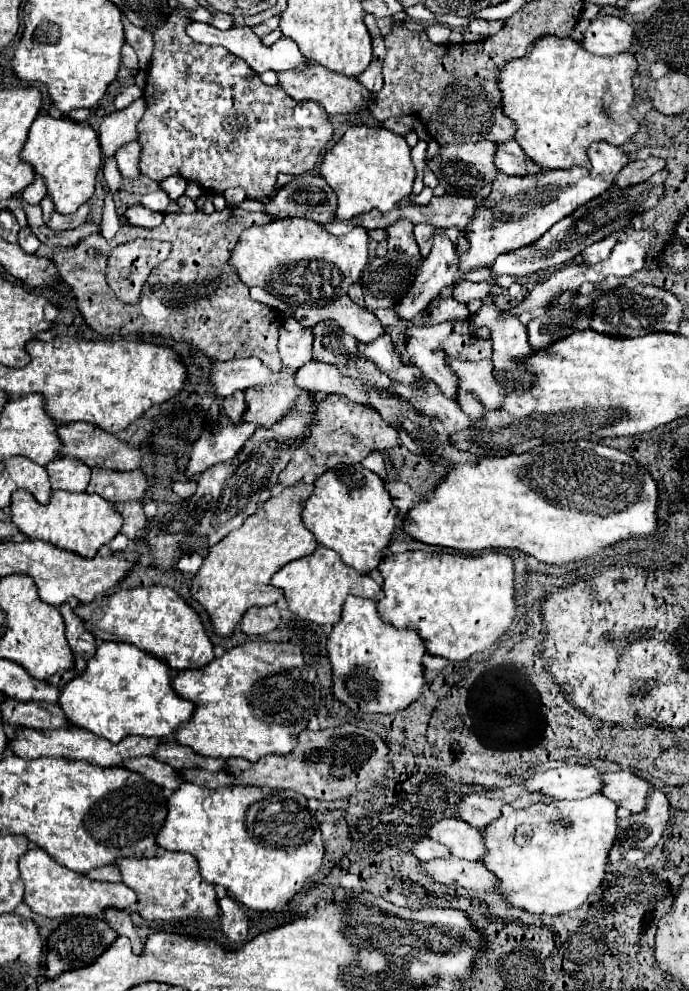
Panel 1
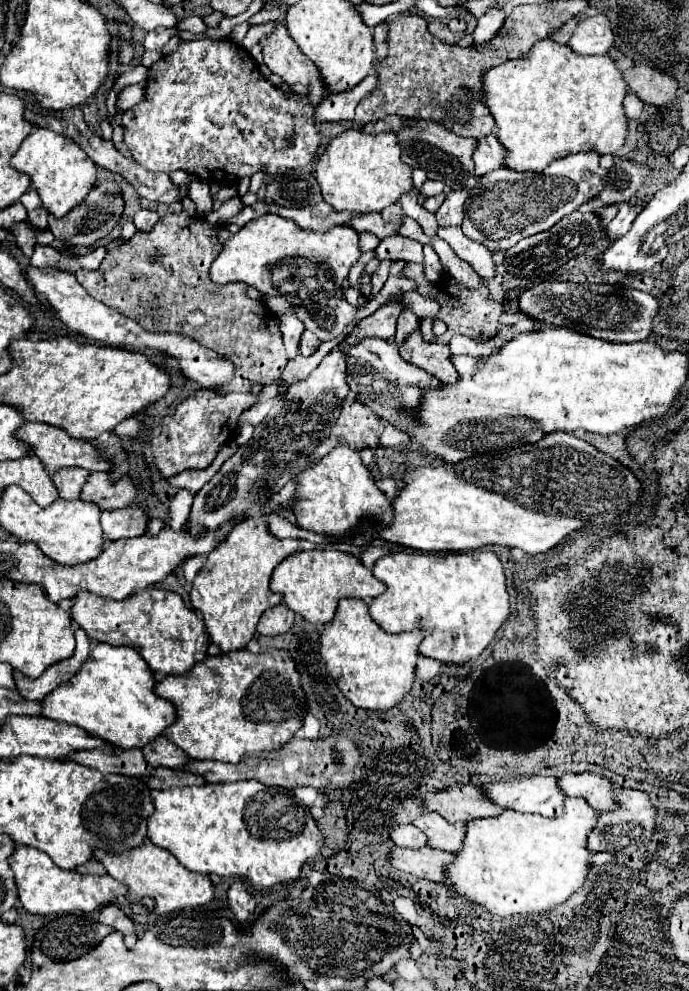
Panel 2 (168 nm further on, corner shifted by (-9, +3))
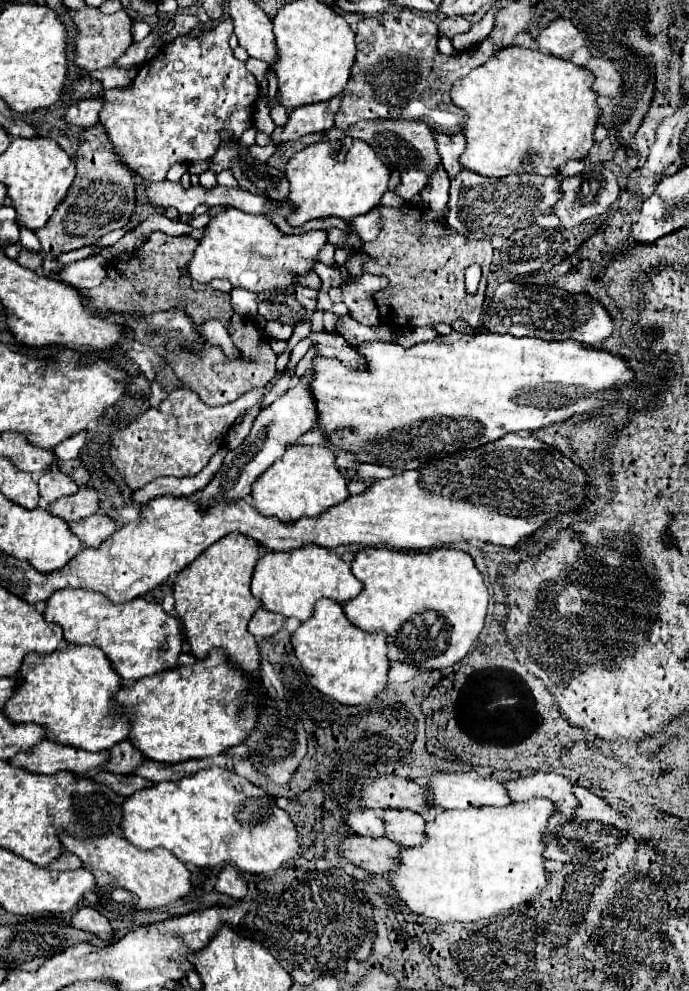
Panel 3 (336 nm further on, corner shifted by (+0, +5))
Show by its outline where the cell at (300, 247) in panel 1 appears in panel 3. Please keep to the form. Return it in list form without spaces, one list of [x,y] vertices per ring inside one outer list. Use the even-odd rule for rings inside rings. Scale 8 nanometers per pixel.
[[[228,208],[210,220],[188,270],[190,276],[200,284],[206,284],[214,278],[224,278],[230,280],[234,288],[244,288],[250,292],[292,288],[298,286],[300,276],[314,270],[314,264],[318,262],[318,252],[326,244],[326,230],[310,230],[306,234],[284,234],[268,216],[246,214],[238,208]]]

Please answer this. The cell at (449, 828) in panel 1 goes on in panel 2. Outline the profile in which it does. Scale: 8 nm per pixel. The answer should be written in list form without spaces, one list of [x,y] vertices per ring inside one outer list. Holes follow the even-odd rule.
[[[425,812],[411,824],[417,826],[427,836],[427,846],[437,850],[457,852],[465,838],[465,826],[455,826],[451,822],[445,822],[445,818],[435,812]]]

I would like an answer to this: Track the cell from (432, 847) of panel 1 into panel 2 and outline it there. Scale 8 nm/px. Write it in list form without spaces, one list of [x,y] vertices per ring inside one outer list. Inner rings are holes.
[[[395,824],[391,826],[391,840],[397,846],[405,846],[405,848],[423,848],[427,846],[425,836],[419,834],[419,830],[411,824]]]

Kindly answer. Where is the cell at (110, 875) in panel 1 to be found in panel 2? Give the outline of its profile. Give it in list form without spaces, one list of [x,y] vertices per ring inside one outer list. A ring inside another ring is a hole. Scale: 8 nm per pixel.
[[[91,860],[91,862],[85,862],[83,866],[77,866],[77,872],[79,874],[105,874],[105,868],[103,868],[103,864],[99,862],[99,860]]]

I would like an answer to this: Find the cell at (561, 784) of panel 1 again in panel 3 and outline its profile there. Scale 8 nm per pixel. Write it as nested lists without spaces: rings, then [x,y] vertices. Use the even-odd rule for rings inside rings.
[[[476,772],[436,774],[428,780],[428,796],[434,808],[480,808],[512,804],[502,782]]]

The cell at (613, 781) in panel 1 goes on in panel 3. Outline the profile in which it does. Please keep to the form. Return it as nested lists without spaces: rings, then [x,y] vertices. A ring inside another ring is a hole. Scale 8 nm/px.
[[[538,772],[528,778],[518,778],[506,782],[506,788],[510,788],[510,798],[514,802],[526,802],[530,798],[550,798],[566,816],[570,816],[578,808],[578,798],[572,792],[572,780],[554,772]]]

